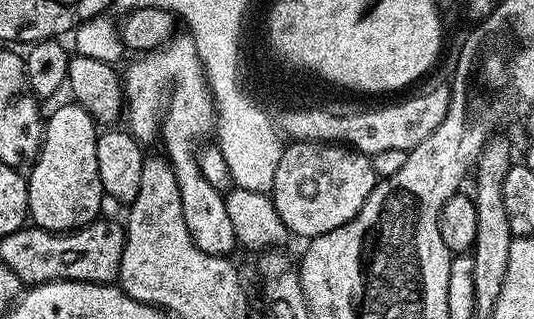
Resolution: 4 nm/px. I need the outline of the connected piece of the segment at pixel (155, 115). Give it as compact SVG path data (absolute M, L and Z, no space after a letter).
M189 34L175 35L174 39L169 40L163 48L155 48L152 52L143 52L134 61L127 66L126 72L124 68L124 79L122 81L122 91L124 93L124 116L130 125L129 131L136 137L139 142L147 142L146 140L154 140L158 136L158 132L162 135L162 144L166 147L164 151L165 159L170 161L170 168L176 174L176 182L180 186L180 206L184 210L184 222L188 226L188 234L192 238L192 242L196 242L196 246L200 246L200 250L204 250L204 254L212 254L213 256L229 257L230 251L236 248L238 239L236 238L236 230L232 230L232 218L228 218L228 210L226 209L226 198L221 191L214 189L208 179L204 178L198 165L198 152L200 142L205 141L205 136L215 131L216 128L216 113L214 110L214 95L210 93L210 83L206 80L206 64L204 63L203 53L198 51L198 44L194 41L193 36Z

